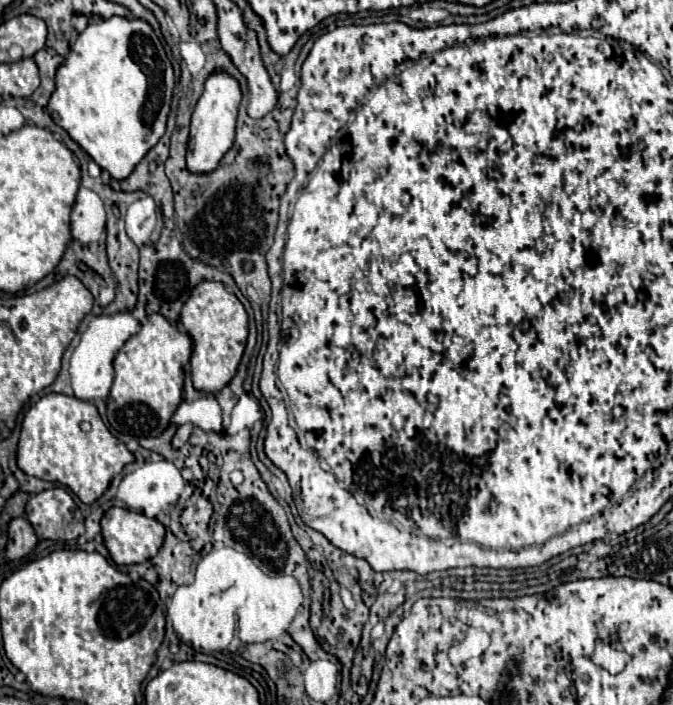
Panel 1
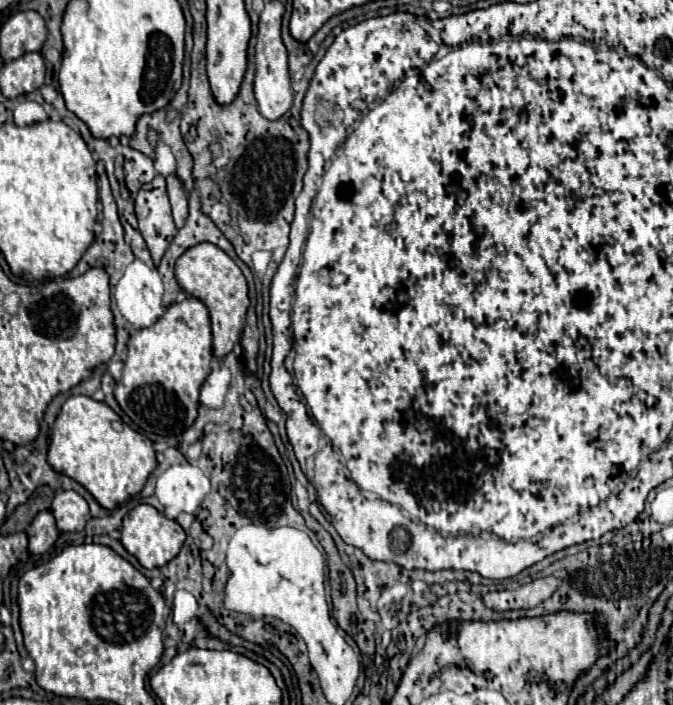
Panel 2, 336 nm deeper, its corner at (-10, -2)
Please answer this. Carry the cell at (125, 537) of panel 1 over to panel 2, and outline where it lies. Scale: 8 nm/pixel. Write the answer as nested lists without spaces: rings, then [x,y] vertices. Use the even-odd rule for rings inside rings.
[[[139,504],[138,507],[134,507],[126,517],[124,517],[124,525],[120,529],[120,541],[124,545],[124,549],[134,555],[138,559],[138,563],[146,569],[154,569],[154,567],[162,567],[166,565],[168,561],[172,561],[184,539],[186,539],[186,533],[184,529],[172,521],[172,519],[166,519],[162,513],[158,513],[152,505]]]

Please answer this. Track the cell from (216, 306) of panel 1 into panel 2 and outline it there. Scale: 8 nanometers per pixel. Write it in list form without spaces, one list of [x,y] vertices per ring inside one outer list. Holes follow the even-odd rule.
[[[200,243],[188,249],[176,261],[176,279],[178,279],[178,285],[186,291],[186,295],[200,299],[210,311],[212,335],[214,335],[214,343],[212,343],[214,357],[224,359],[232,351],[234,343],[238,343],[238,339],[242,337],[242,331],[246,325],[246,313],[250,307],[248,285],[240,267],[216,245]]]

